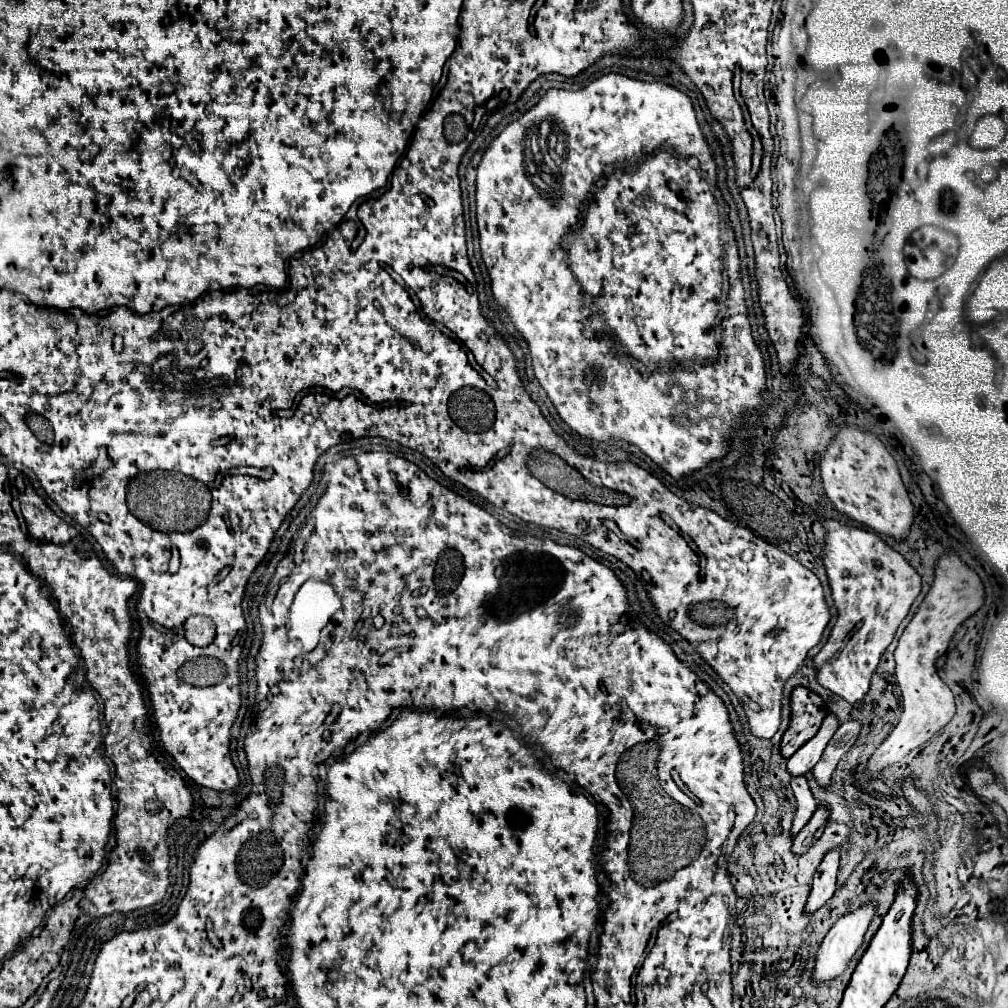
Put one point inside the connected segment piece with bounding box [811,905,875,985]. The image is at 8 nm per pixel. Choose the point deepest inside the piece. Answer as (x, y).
(841, 943)

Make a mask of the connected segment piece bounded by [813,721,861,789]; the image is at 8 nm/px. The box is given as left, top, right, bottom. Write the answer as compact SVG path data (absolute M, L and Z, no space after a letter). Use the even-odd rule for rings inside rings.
M847 721L835 731L835 735L827 743L819 763L813 767L813 777L819 783L819 787L823 787L823 789L829 787L831 773L835 771L839 759L853 747L859 731L861 731L861 723L859 721Z

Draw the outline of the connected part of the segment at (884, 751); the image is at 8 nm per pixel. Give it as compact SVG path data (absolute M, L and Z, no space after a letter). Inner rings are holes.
M945 553L935 569L935 581L925 601L905 627L899 645L895 649L895 677L901 689L901 717L895 729L875 749L865 765L865 775L875 779L885 767L901 761L907 753L927 743L939 729L943 729L955 715L955 699L951 689L939 679L935 661L949 647L949 641L957 627L983 605L983 583L973 569L969 569L955 553Z

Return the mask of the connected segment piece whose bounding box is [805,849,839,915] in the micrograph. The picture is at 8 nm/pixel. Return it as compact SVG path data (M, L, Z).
M833 849L831 853L827 853L827 857L817 867L817 873L813 875L813 885L805 905L805 915L817 913L833 897L837 889L835 885L837 869L839 869L839 849Z

